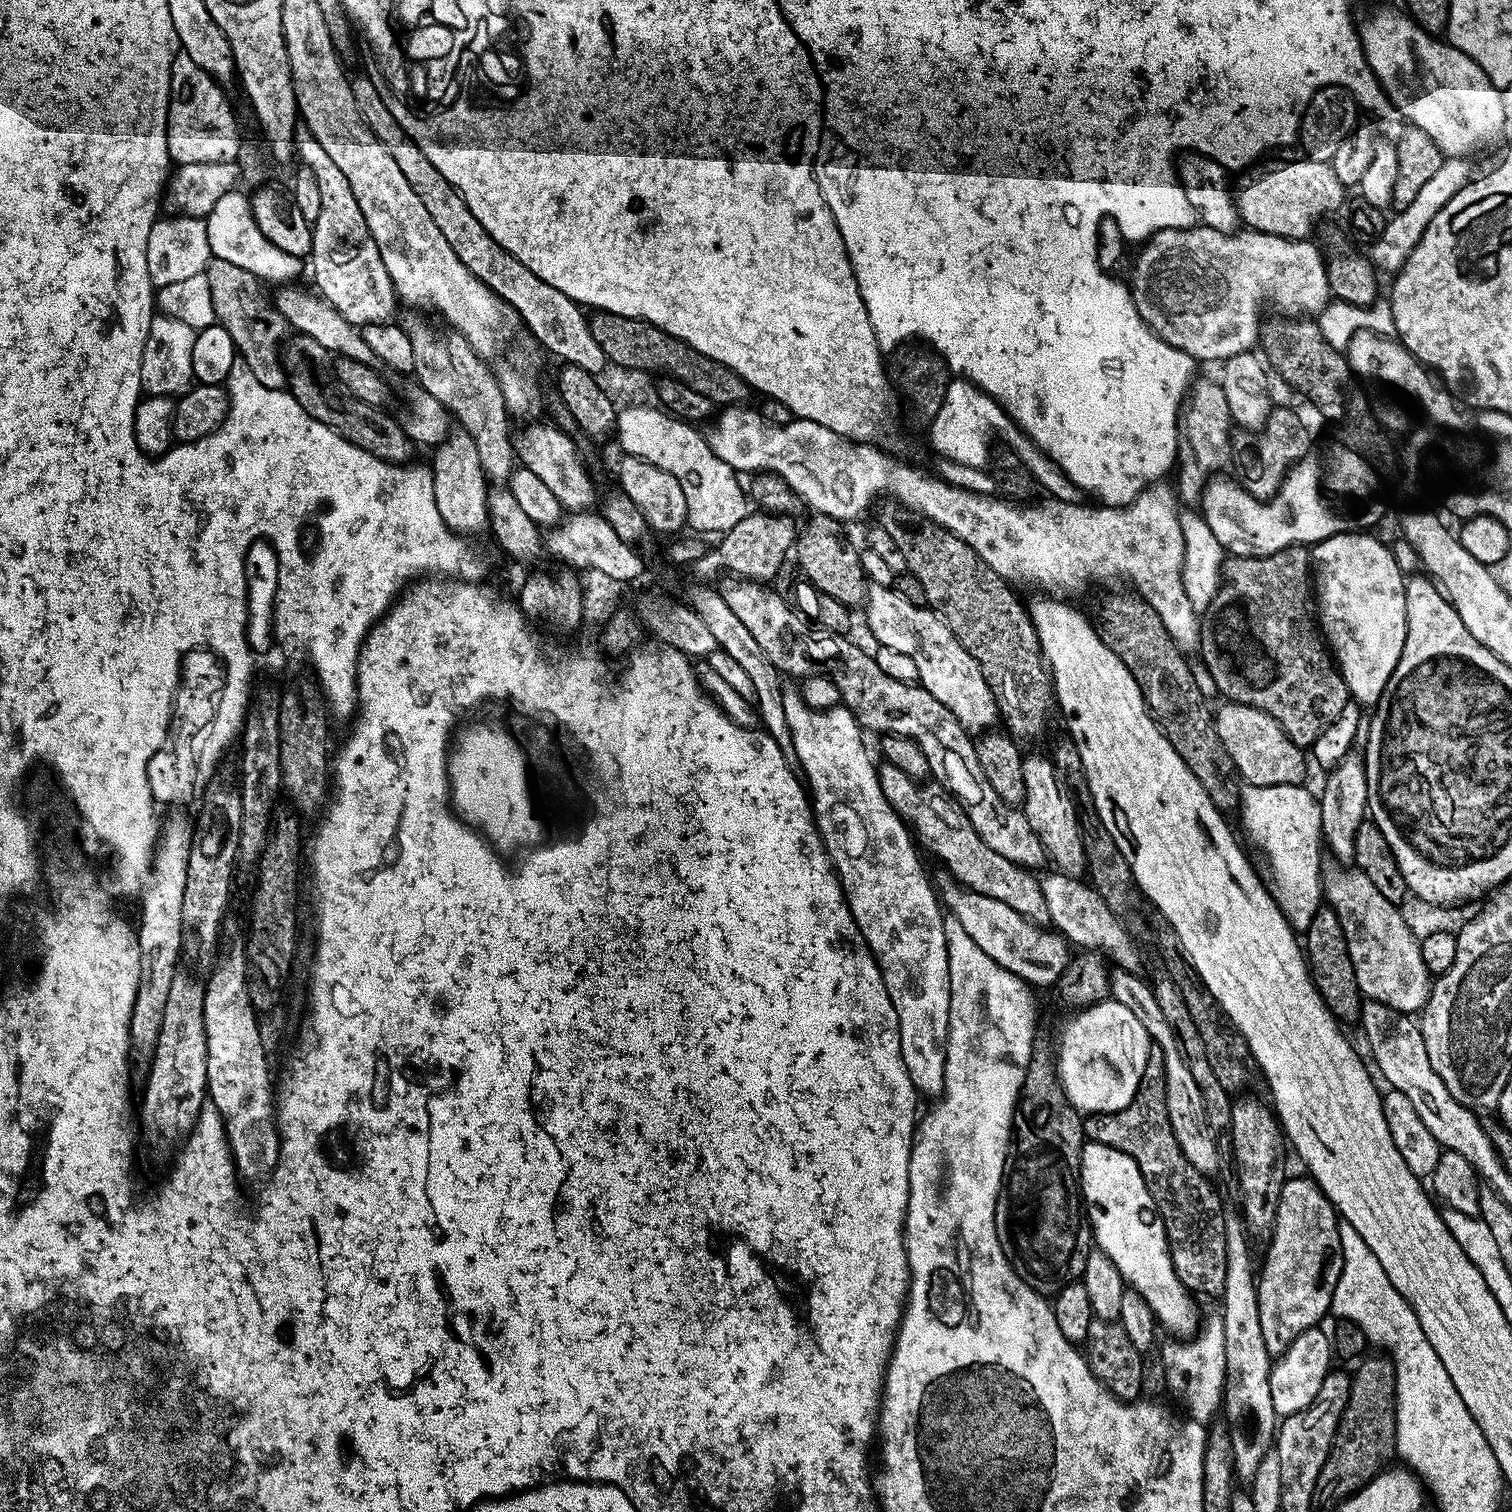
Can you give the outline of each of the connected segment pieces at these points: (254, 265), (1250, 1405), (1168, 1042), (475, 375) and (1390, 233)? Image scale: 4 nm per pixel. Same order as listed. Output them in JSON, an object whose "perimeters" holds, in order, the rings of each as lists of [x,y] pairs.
{"perimeters":[[[[235,188],[222,194],[221,199],[217,201],[204,221],[207,226],[207,241],[210,242],[214,258],[223,258],[234,266],[250,270],[257,279],[267,283],[282,284],[291,281],[288,279],[296,277],[303,268],[305,271],[306,266],[301,257],[279,250],[262,234],[262,230],[259,230],[254,220],[251,199],[246,194],[244,196],[240,193],[239,189]]],[[[1237,1207],[1223,1209],[1224,1233],[1227,1246],[1226,1286],[1222,1293],[1224,1304],[1220,1310],[1223,1322],[1223,1345],[1226,1355],[1225,1390],[1222,1410],[1234,1449],[1235,1475],[1244,1482],[1251,1481],[1258,1466],[1271,1453],[1278,1431],[1278,1417],[1271,1401],[1270,1374],[1273,1359],[1266,1350],[1259,1321],[1256,1292],[1256,1276],[1250,1264],[1249,1239],[1244,1226],[1243,1215]]],[[[1115,967],[1110,973],[1111,999],[1125,1005],[1134,1018],[1137,1018],[1145,1027],[1149,1039],[1158,1045],[1163,1052],[1165,1088],[1164,1100],[1167,1108],[1168,1121],[1174,1130],[1175,1140],[1179,1144],[1184,1157],[1203,1176],[1215,1175],[1220,1168],[1218,1158],[1216,1132],[1213,1131],[1206,1118],[1205,1103],[1202,1102],[1201,1091],[1197,1083],[1190,1075],[1190,1070],[1185,1065],[1185,1060],[1178,1050],[1177,1039],[1173,1036],[1173,1030],[1167,1025],[1162,1010],[1159,1009],[1157,999],[1154,998],[1151,985],[1142,980],[1139,975],[1128,972],[1124,968]]],[[[412,314],[412,317],[402,324],[412,339],[415,355],[419,357],[414,369],[415,379],[420,387],[438,398],[438,402],[448,409],[461,429],[469,432],[478,448],[481,470],[487,479],[496,486],[507,485],[511,481],[514,467],[514,438],[512,434],[508,434],[510,413],[501,395],[497,375],[488,369],[491,367],[468,345],[465,336],[452,334],[447,346],[416,316],[419,315]]],[[[1445,158],[1442,166],[1438,166],[1434,178],[1430,178],[1430,182],[1424,183],[1422,190],[1418,190],[1414,202],[1410,202],[1410,206],[1399,209],[1395,213],[1396,217],[1393,215],[1389,219],[1384,233],[1378,240],[1371,241],[1370,244],[1370,248],[1372,248],[1370,259],[1377,269],[1385,268],[1389,274],[1400,271],[1406,258],[1410,258],[1414,246],[1418,246],[1426,226],[1430,226],[1430,222],[1434,222],[1434,214],[1438,214],[1438,210],[1442,210],[1442,206],[1446,206],[1446,202],[1450,202],[1450,198],[1454,198],[1454,194],[1458,194],[1458,190],[1462,190],[1462,186],[1468,183],[1470,179],[1468,163],[1469,161],[1464,158]]]]}

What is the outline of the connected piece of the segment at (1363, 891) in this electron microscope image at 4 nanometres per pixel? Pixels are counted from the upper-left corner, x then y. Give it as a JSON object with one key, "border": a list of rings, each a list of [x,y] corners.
{"border":[[[1325,863],[1322,868],[1322,896],[1327,907],[1338,914],[1338,922],[1342,922],[1342,934],[1346,934],[1346,946],[1350,950],[1350,962],[1354,962],[1354,978],[1360,987],[1360,995],[1396,1011],[1419,1013],[1432,993],[1434,977],[1426,970],[1426,962],[1422,962],[1418,936],[1404,921],[1401,909],[1386,902],[1359,868],[1331,863]]]}

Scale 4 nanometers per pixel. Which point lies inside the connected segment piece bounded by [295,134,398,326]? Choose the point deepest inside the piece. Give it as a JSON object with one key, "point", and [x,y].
{"point":[348,270]}

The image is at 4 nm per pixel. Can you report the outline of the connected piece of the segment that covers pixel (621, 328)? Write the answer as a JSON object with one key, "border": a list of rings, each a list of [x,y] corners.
{"border":[[[601,310],[593,311],[587,321],[590,334],[594,334],[594,342],[602,346],[602,354],[609,365],[617,364],[620,370],[633,368],[651,374],[657,368],[657,373],[673,376],[678,382],[690,386],[690,390],[698,390],[698,394],[710,398],[716,406],[744,406],[749,403],[748,383],[730,370],[730,366],[694,350],[694,346],[666,334],[658,326]]]}

